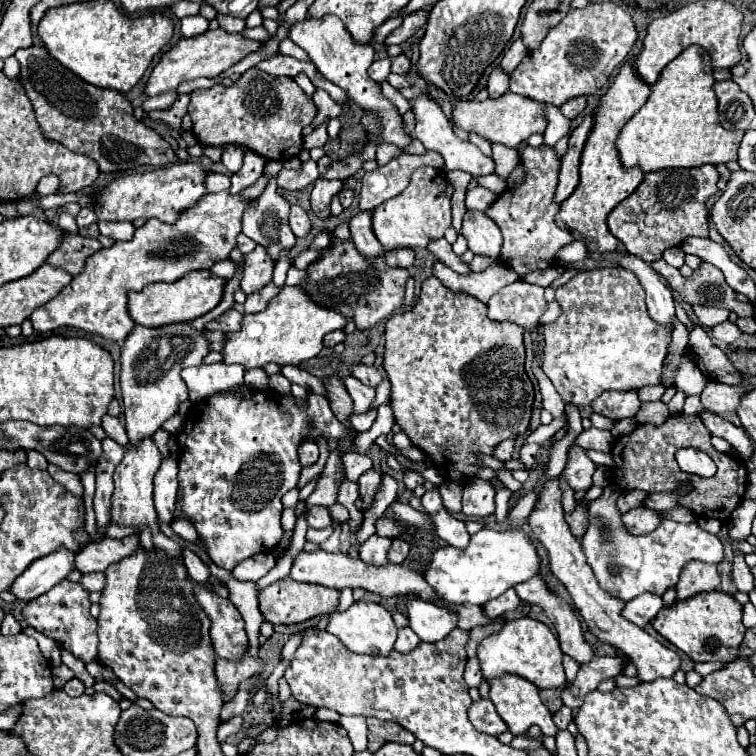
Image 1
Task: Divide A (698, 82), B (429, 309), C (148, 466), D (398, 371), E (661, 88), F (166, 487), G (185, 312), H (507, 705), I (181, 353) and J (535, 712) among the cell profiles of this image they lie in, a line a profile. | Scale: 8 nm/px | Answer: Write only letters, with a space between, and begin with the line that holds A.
A E
B D
C
F
G
H J
I

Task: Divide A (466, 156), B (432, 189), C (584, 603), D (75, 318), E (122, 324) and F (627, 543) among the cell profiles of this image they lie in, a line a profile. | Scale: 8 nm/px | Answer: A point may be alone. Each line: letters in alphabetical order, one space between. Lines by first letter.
A
B
C
D E
F

